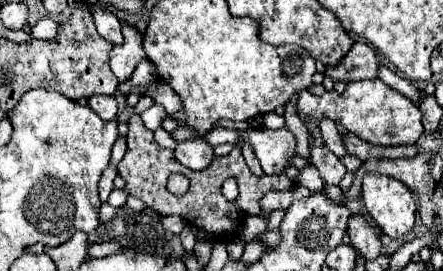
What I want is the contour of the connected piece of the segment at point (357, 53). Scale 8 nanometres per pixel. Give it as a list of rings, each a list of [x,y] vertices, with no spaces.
[[[354,43],[348,55],[334,67],[326,65],[326,75],[332,77],[334,81],[360,81],[360,79],[374,79],[378,71],[380,59],[376,51],[368,43]]]

